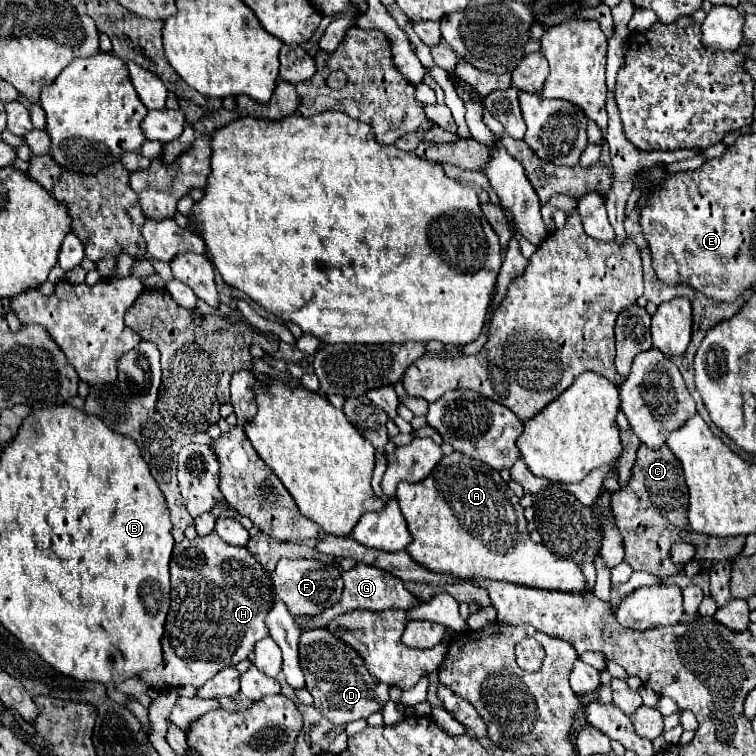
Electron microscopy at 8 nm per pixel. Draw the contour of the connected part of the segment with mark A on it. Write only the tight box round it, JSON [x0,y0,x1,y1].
[396,453,586,591]

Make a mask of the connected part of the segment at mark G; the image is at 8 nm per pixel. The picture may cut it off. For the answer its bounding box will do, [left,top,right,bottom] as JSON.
[322,565,420,621]

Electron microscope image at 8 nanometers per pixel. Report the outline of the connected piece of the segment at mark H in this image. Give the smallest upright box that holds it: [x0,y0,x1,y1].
[140,533,272,689]

